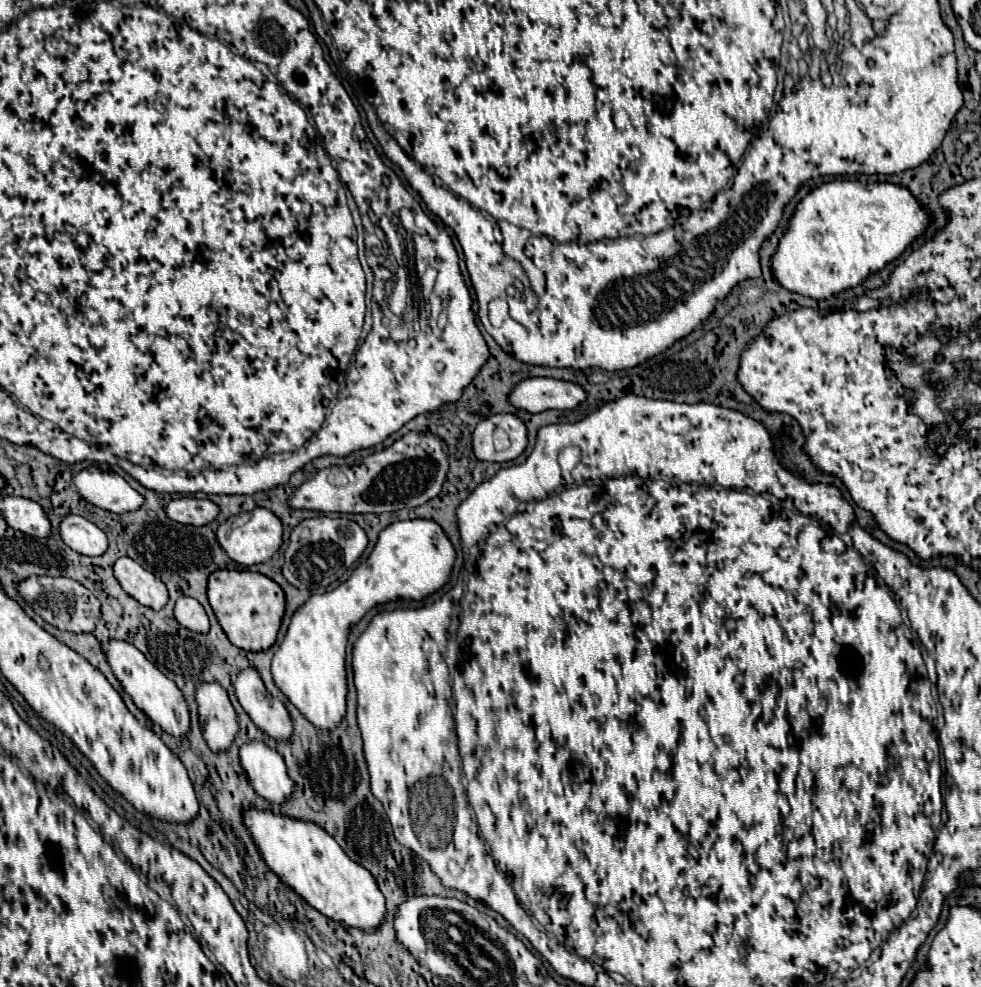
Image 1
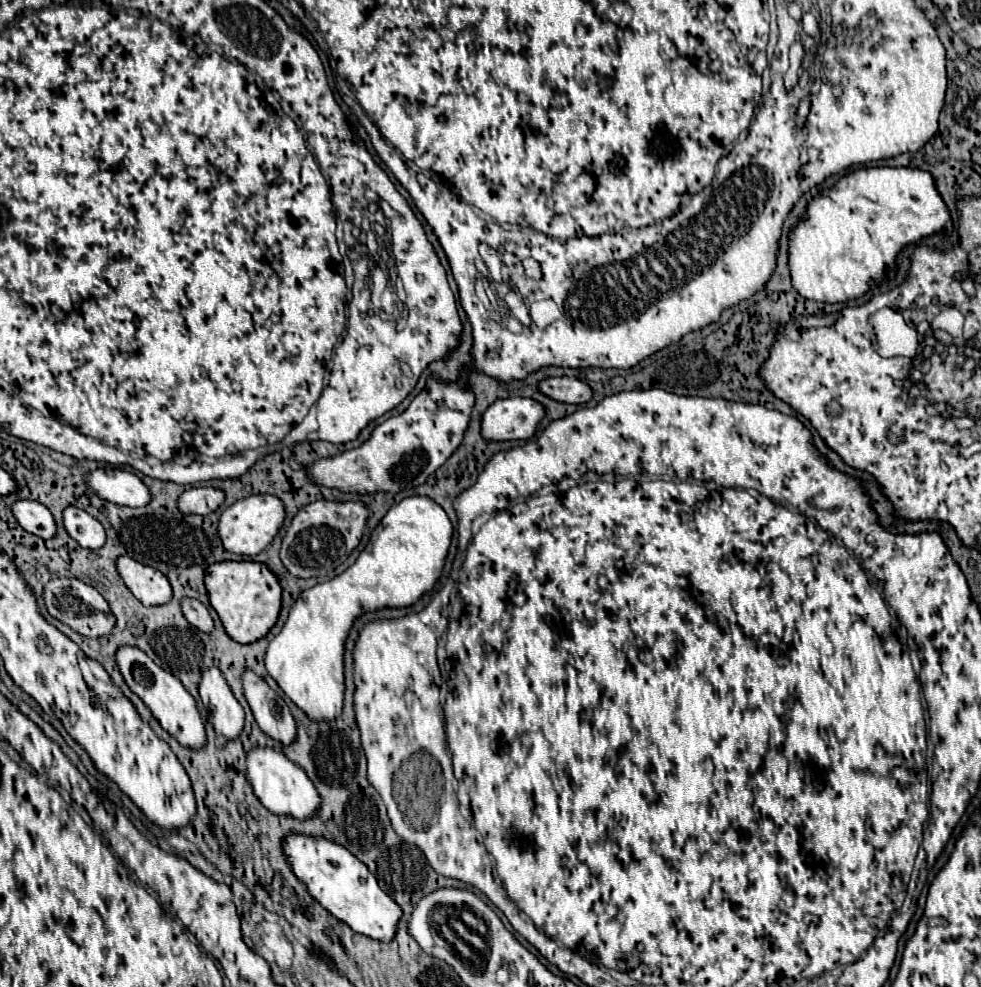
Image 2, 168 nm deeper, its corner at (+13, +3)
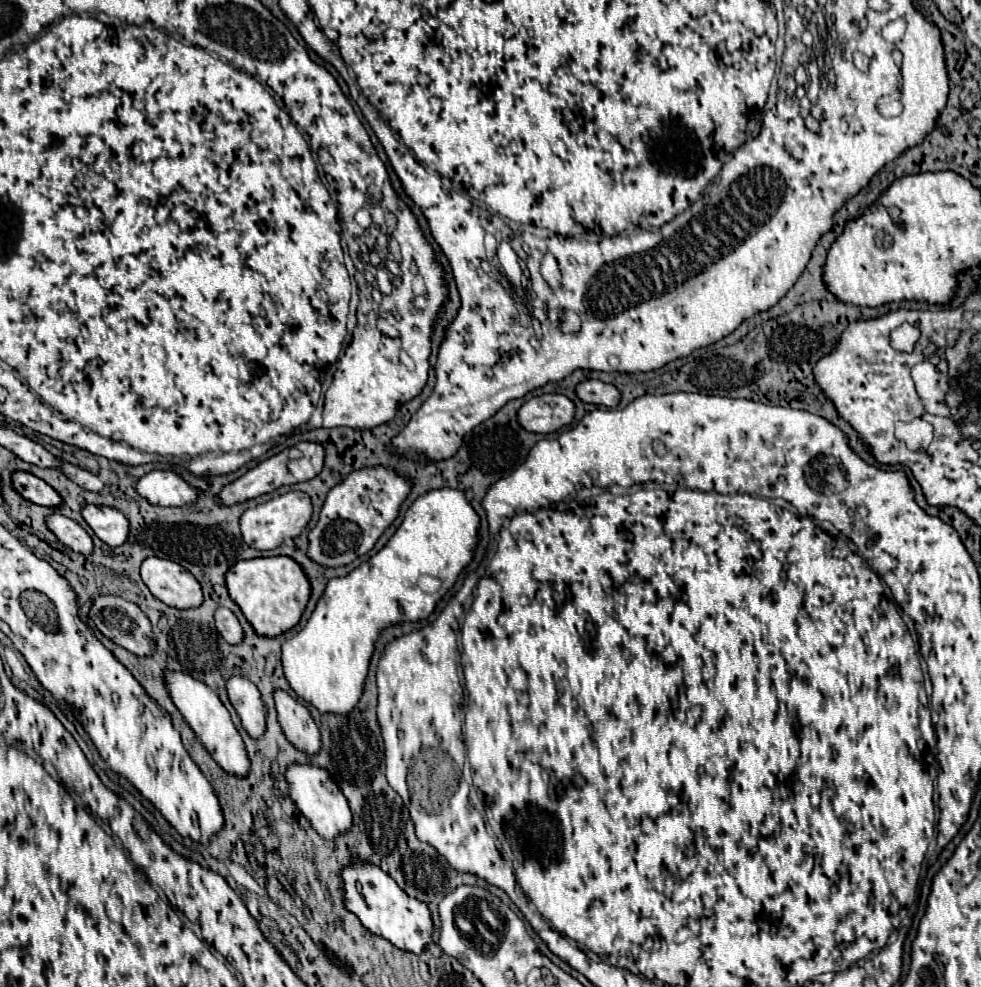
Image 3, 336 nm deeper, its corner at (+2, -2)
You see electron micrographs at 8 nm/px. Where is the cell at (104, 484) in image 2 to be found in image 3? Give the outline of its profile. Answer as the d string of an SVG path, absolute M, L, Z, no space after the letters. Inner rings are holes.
M152 470L136 482L136 490L150 504L158 506L186 506L202 496L202 490L190 486L174 470Z

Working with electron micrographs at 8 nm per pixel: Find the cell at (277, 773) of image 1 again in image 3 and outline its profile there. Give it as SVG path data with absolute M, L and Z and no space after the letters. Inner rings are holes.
M292 764L286 770L286 780L290 784L290 796L294 804L298 804L298 810L312 822L314 830L320 836L336 838L352 828L354 822L352 822L352 810L348 806L348 800L324 768L312 764Z

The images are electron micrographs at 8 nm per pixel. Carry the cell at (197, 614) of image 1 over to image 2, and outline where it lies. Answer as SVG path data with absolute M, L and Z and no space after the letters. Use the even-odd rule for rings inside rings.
M181 599L181 611L183 611L183 617L193 627L197 627L199 631L209 633L213 629L213 619L211 619L207 607L201 601L197 601L197 599Z

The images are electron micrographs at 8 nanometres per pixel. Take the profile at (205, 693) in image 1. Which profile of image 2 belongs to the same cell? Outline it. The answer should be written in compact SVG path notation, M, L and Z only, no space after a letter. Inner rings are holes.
M211 667L203 673L199 695L215 733L223 735L225 739L237 739L243 729L243 709L217 667Z

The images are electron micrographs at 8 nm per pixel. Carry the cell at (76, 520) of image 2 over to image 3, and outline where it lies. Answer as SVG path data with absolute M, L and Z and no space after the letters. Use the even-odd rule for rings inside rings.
M86 504L82 508L82 516L94 530L94 534L108 546L122 546L126 542L130 532L130 522L120 510L110 506Z

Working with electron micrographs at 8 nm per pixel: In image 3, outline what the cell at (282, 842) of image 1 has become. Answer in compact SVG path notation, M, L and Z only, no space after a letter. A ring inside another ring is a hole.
M350 864L342 870L342 882L346 890L346 908L354 912L362 926L372 934L386 938L394 946L420 954L432 942L432 916L424 902L408 896L386 872L372 864Z

